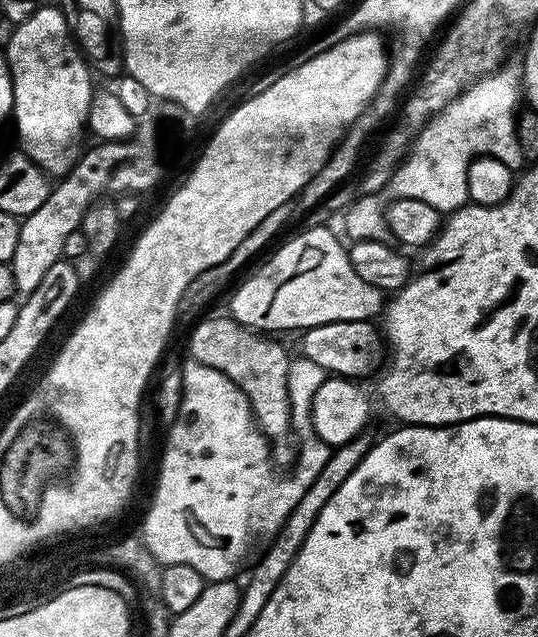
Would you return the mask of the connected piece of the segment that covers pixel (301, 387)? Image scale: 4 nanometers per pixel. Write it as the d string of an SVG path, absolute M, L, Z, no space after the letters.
M292 359L287 383L291 398L291 427L298 435L300 432L308 436L298 445L298 466L290 469L291 476L282 476L279 473L282 471L273 466L270 443L256 424L249 398L242 390L201 392L211 406L211 426L215 426L217 444L213 448L211 464L191 464L189 472L185 470L185 464L171 464L171 456L187 456L187 448L162 449L155 497L141 531L144 543L160 564L193 566L193 570L207 582L230 580L258 540L267 542L278 535L290 512L313 485L329 455L328 445L312 434L311 426L311 400L324 376L323 368L317 366L317 362Z

